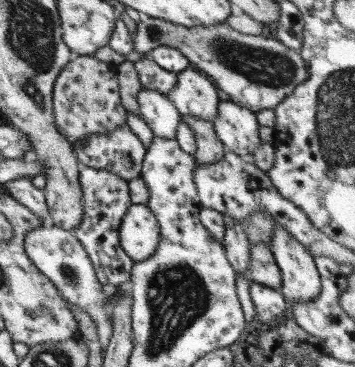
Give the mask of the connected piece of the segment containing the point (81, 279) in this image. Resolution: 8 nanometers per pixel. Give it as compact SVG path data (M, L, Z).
M40 224L30 229L23 238L24 250L31 263L56 287L60 296L69 303L81 307L95 324L100 349L105 350L112 332L109 309L104 308L106 296L97 281L86 251L73 230L64 230L50 224Z

